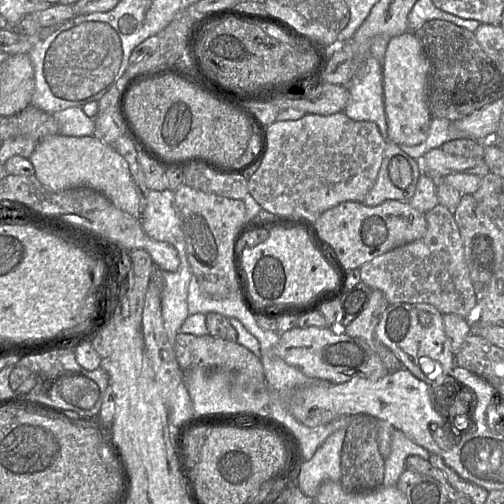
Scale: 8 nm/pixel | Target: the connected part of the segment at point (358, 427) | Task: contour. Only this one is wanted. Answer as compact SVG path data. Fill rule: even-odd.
M354 416L345 428L346 434L341 451L341 484L352 492L367 492L383 485L385 459L378 444L378 420L368 416Z

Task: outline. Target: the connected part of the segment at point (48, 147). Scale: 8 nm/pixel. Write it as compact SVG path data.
M49 135L38 142L28 158L38 181L53 192L90 188L108 198L116 207L133 217L141 217L141 202L125 159L110 145L95 136Z

